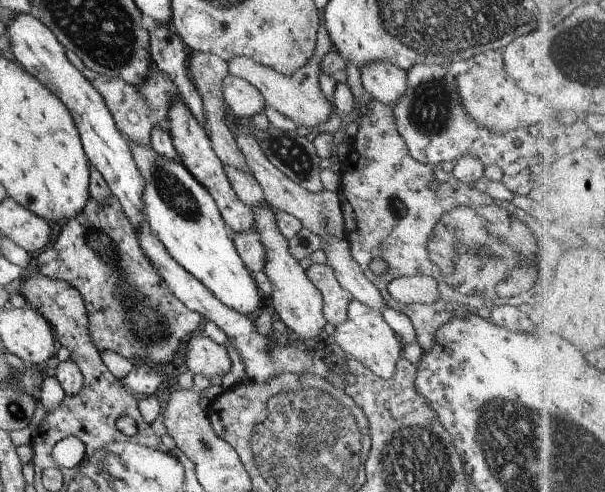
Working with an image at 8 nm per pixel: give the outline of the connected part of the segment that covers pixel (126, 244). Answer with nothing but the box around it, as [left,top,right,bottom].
[33,195,201,368]

